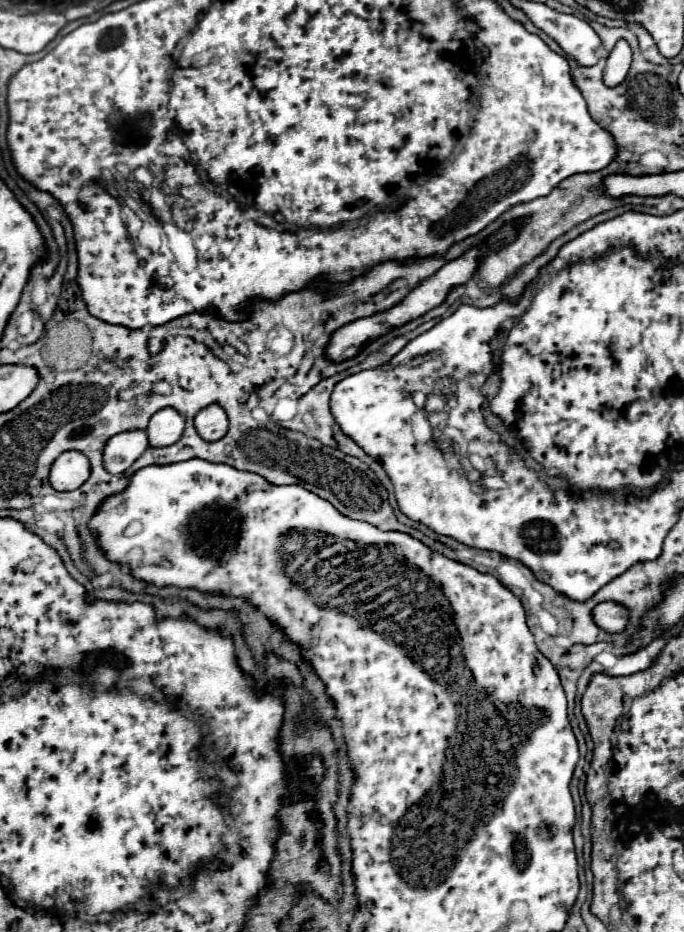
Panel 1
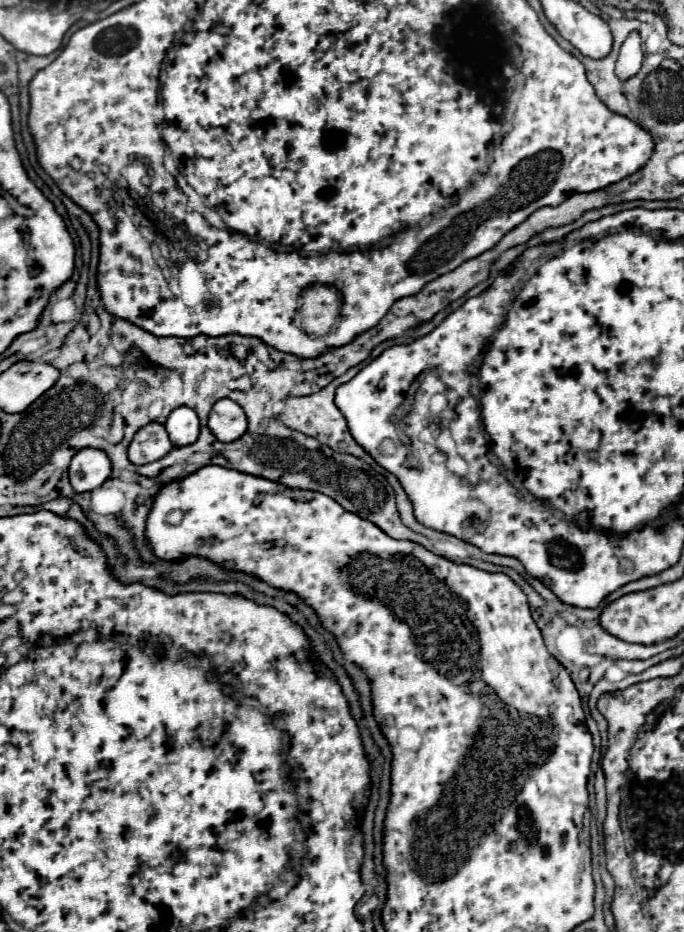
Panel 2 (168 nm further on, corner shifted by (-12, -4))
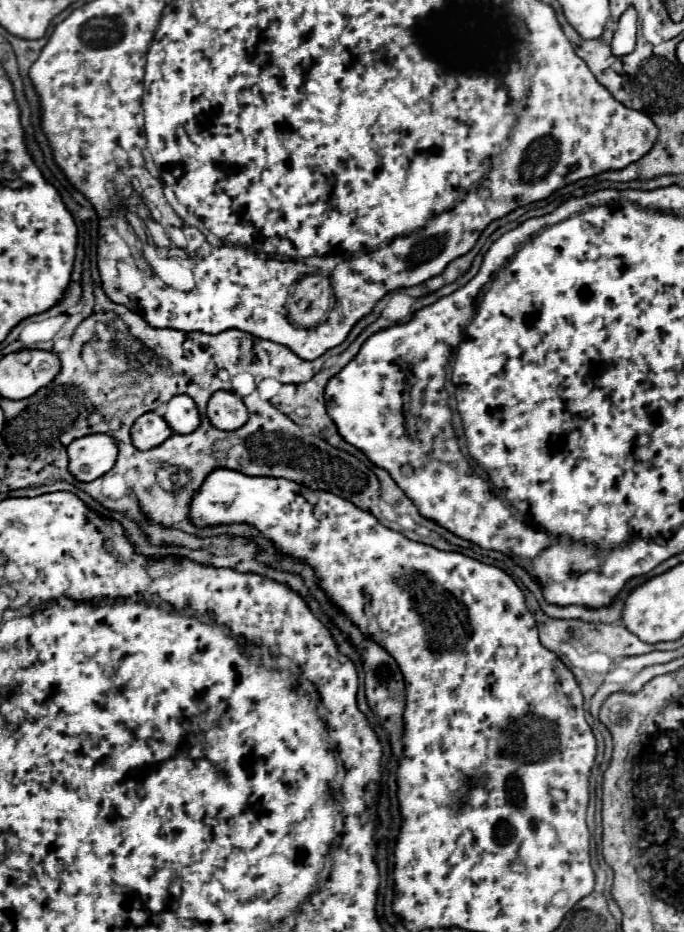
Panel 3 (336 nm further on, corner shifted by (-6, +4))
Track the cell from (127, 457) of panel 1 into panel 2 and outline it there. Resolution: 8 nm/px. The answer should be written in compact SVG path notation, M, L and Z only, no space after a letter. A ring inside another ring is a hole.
M149 423L135 433L129 445L129 459L135 465L145 465L165 457L171 449L173 443L169 441L165 427L161 423Z

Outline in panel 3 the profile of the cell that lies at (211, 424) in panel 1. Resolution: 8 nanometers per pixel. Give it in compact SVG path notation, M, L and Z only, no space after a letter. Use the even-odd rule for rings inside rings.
M217 391L211 395L207 403L207 417L213 423L213 427L221 431L235 431L247 421L247 409L231 391Z

